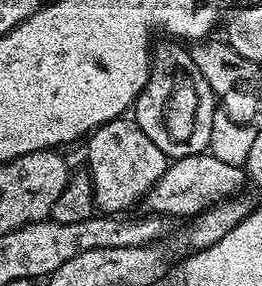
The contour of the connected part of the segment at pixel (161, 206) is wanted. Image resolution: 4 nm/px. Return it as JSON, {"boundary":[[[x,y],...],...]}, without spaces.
{"boundary":[[[205,151],[198,155],[175,158],[162,175],[162,179],[158,179],[150,192],[144,196],[142,205],[143,208],[148,208],[145,210],[149,214],[165,219],[172,218],[170,215],[191,219],[197,213],[205,213],[218,203],[237,196],[243,190],[240,189],[243,185],[246,185],[246,173],[241,166],[226,163],[210,151]]]}

